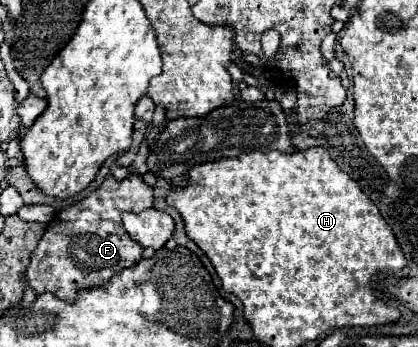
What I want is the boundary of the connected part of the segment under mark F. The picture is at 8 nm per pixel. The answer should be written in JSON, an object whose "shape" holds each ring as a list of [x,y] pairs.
{"shape":[[[128,175],[126,181],[104,181],[94,193],[48,223],[44,237],[32,251],[26,271],[30,287],[38,295],[50,291],[64,301],[74,301],[78,291],[98,287],[118,271],[136,265],[138,259],[142,259],[142,247],[126,235],[122,213],[144,211],[148,207],[152,207],[152,187],[148,187],[140,175]]]}

